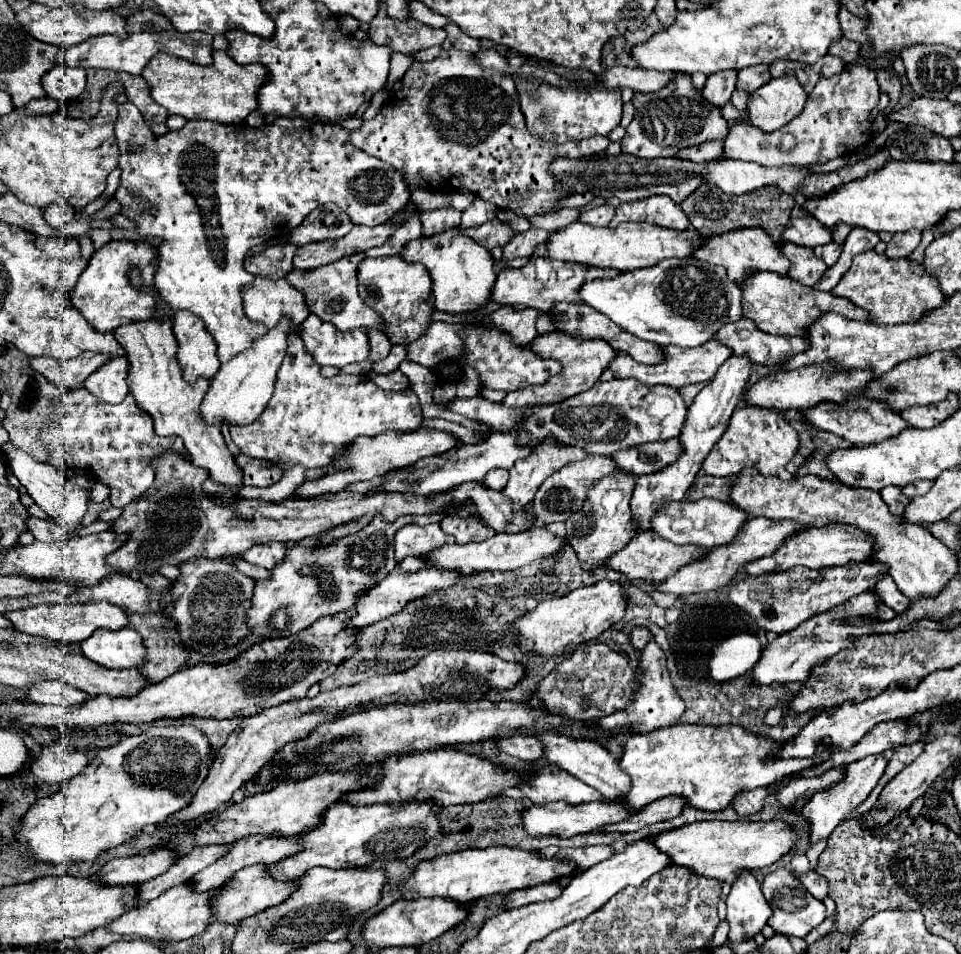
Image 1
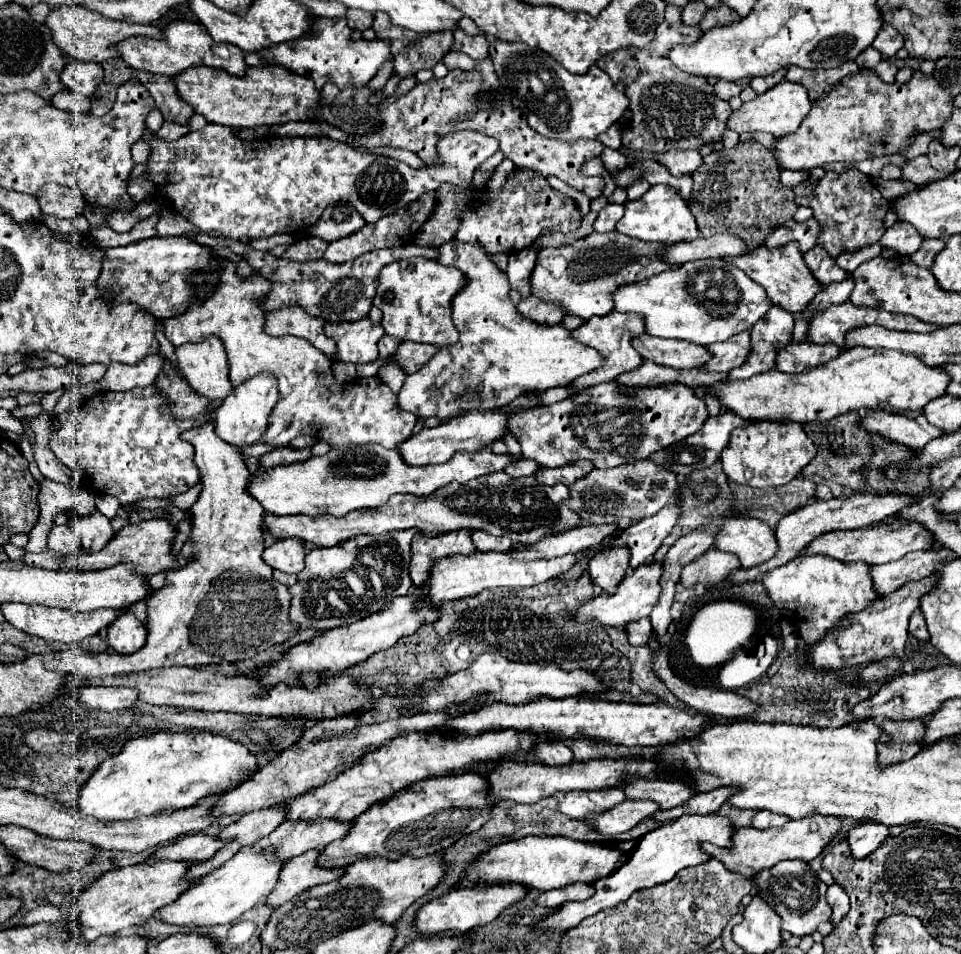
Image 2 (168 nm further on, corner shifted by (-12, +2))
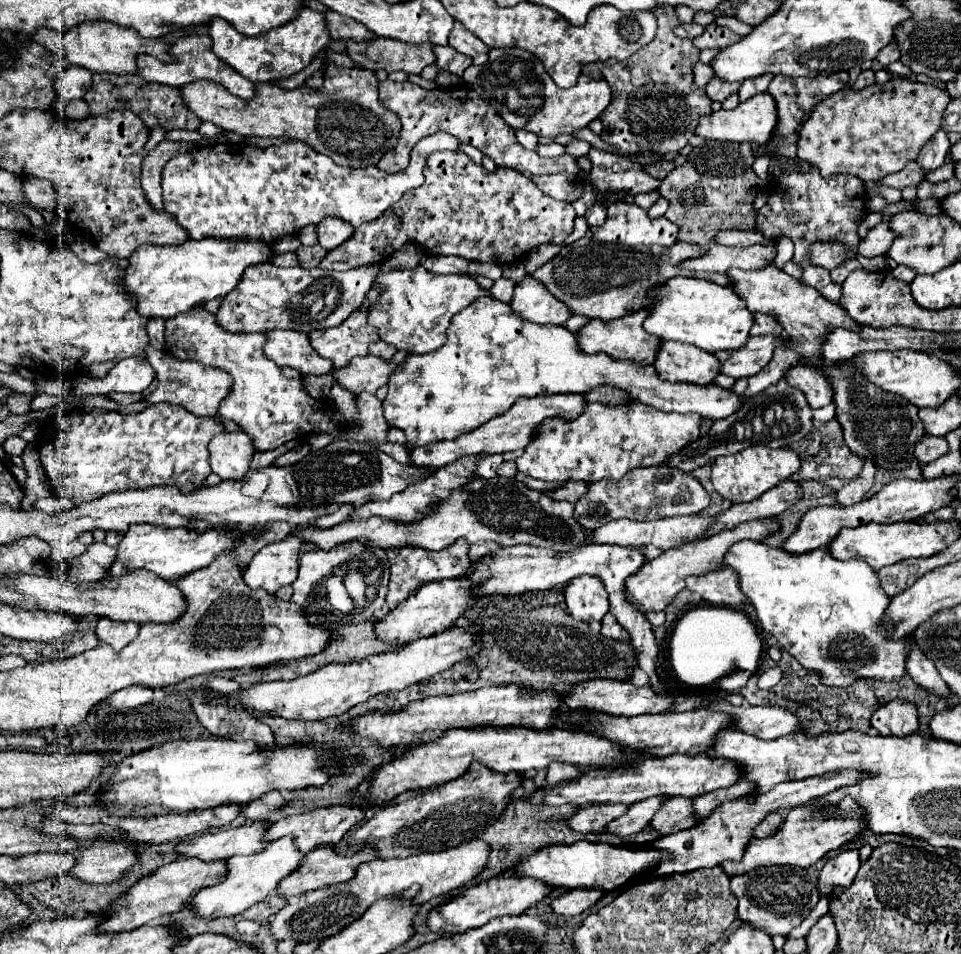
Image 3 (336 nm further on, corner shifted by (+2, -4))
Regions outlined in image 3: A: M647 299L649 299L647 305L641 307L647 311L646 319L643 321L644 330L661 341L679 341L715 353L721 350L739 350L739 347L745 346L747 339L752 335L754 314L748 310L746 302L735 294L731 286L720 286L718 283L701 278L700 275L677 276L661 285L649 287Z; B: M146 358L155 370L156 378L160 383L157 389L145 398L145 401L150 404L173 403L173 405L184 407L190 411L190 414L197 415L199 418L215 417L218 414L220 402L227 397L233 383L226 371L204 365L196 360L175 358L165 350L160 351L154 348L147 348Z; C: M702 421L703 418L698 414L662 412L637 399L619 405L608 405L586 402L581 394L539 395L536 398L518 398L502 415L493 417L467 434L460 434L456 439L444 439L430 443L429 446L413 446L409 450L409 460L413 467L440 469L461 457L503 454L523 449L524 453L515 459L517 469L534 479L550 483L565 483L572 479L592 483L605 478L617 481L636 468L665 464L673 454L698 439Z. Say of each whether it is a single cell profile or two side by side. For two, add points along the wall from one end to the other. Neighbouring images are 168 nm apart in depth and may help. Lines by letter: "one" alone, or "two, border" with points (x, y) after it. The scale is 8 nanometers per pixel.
A: one
B: one
C: two, border (586, 402), (581, 412), (569, 421), (562, 417), (547, 417), (532, 435), (524, 449)

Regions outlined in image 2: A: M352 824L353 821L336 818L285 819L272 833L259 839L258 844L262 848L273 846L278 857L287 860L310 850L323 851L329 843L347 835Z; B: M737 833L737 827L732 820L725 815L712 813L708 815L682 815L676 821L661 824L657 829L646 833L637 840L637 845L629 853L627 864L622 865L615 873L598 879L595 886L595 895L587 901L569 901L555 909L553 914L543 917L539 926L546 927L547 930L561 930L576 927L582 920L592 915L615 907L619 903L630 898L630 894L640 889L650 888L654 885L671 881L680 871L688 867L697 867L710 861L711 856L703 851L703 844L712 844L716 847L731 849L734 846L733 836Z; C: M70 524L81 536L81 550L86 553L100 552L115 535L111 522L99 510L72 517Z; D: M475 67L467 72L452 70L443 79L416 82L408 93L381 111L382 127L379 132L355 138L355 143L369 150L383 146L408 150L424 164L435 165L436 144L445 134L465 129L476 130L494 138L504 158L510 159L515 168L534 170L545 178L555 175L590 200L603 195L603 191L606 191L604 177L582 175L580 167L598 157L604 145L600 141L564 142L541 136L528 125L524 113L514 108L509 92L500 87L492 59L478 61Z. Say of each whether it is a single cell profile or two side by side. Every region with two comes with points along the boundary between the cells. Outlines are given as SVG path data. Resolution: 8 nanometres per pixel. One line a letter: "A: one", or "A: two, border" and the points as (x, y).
A: one
B: one
C: one
D: one

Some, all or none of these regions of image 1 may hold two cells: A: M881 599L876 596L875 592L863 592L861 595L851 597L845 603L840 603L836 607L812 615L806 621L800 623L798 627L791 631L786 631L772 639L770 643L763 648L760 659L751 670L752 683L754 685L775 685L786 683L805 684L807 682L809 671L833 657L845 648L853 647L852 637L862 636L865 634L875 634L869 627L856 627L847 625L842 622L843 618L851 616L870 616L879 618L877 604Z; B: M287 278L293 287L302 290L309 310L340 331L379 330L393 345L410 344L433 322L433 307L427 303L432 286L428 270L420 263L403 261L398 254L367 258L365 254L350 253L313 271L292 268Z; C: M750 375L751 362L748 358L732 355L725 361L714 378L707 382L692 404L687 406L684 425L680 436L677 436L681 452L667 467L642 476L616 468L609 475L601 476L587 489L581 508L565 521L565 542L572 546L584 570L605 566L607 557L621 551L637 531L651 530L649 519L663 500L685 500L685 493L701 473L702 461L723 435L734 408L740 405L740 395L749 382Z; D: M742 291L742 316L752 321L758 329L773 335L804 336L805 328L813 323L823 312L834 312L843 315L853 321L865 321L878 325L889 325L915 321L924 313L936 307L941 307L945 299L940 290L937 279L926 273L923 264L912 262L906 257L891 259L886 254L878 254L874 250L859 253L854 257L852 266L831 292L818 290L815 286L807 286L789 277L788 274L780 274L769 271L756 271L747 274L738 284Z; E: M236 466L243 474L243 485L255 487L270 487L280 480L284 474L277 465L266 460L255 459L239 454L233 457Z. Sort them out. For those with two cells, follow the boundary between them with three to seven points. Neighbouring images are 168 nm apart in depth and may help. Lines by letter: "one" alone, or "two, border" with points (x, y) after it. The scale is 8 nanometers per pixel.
A: one
B: two, border (366, 258), (356, 267), (357, 292), (386, 323), (383, 332)
C: two, border (637, 476), (630, 498), (630, 508), (634, 515), (637, 530)
D: two, border (831, 291), (833, 294), (844, 296), (863, 308), (868, 314), (869, 321)
E: one

